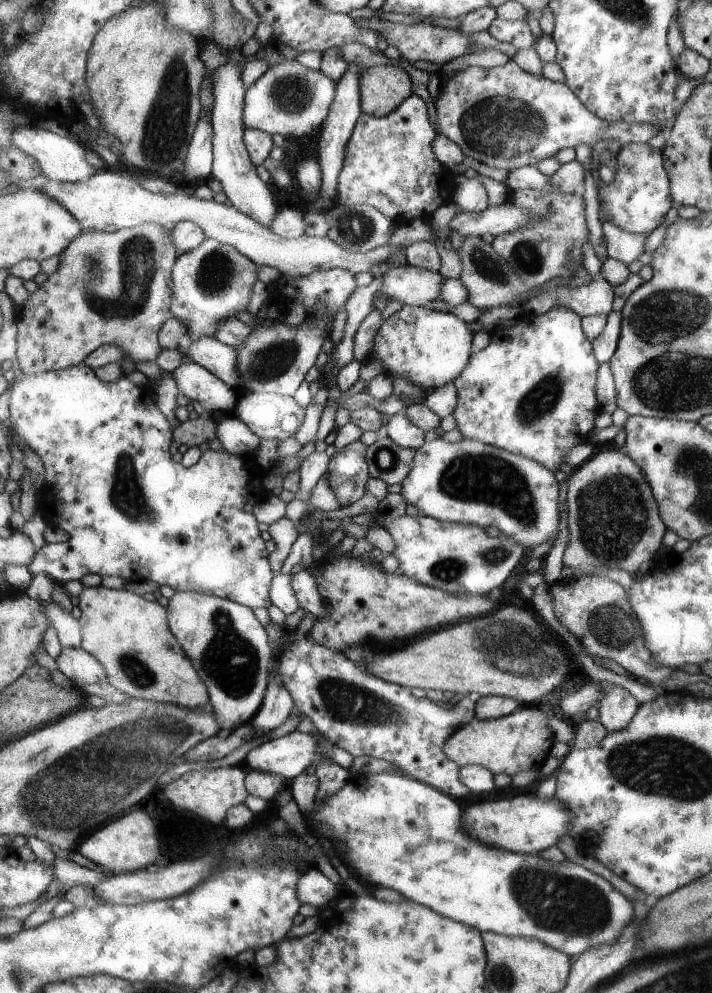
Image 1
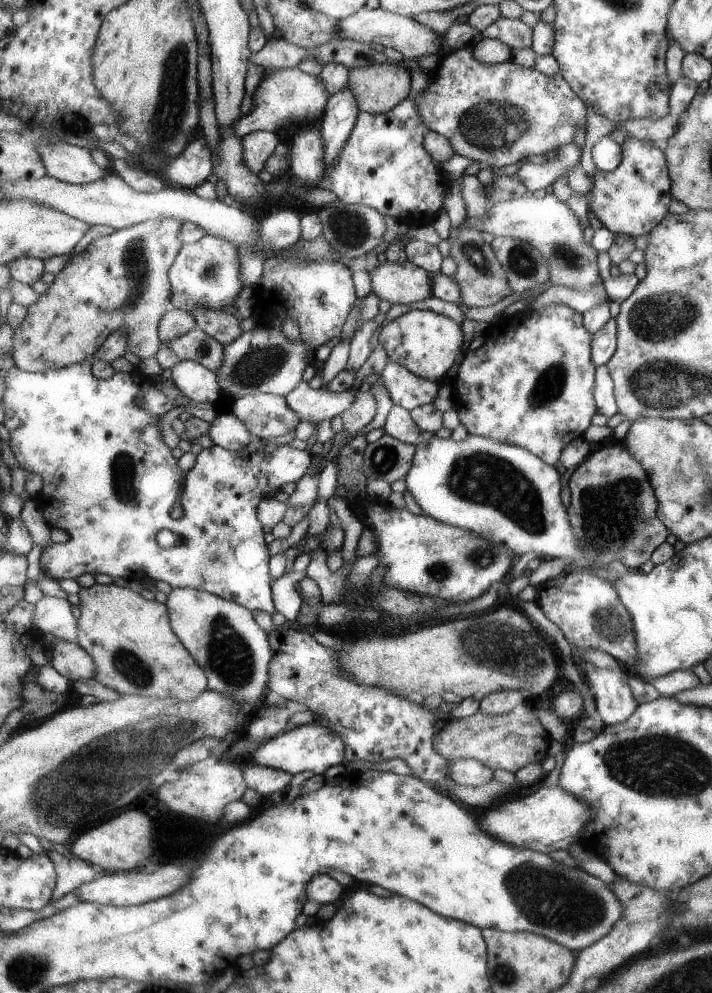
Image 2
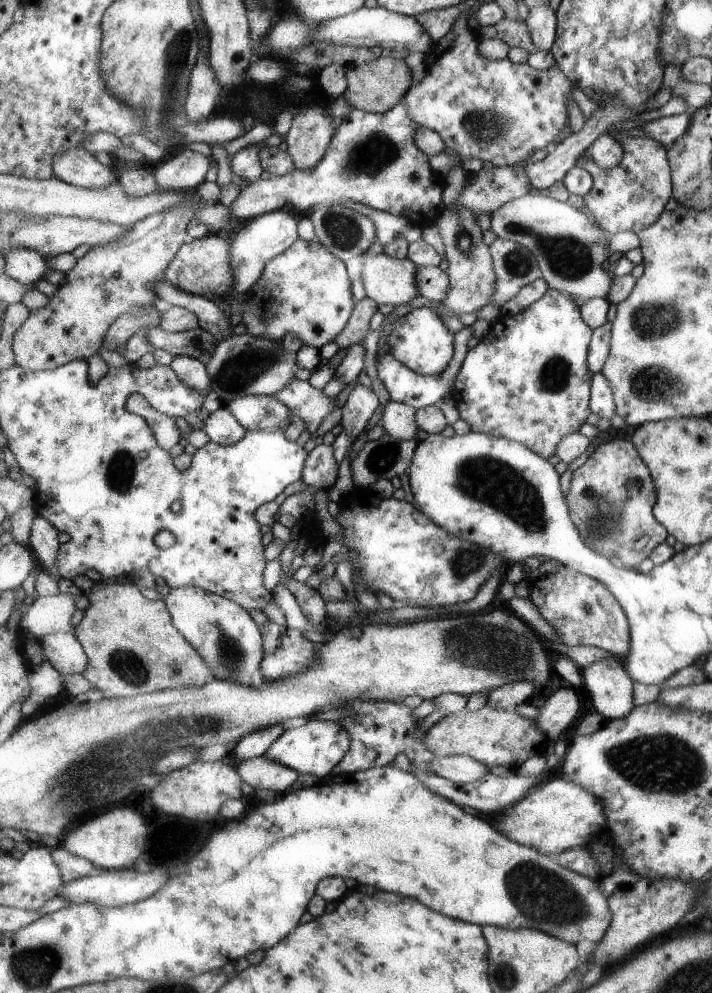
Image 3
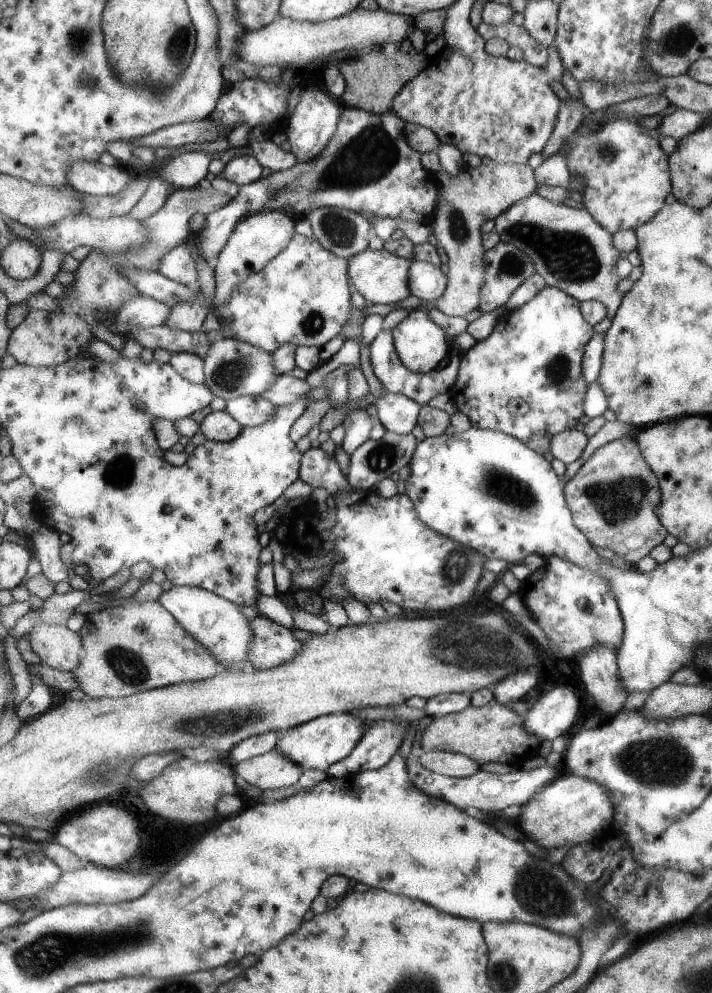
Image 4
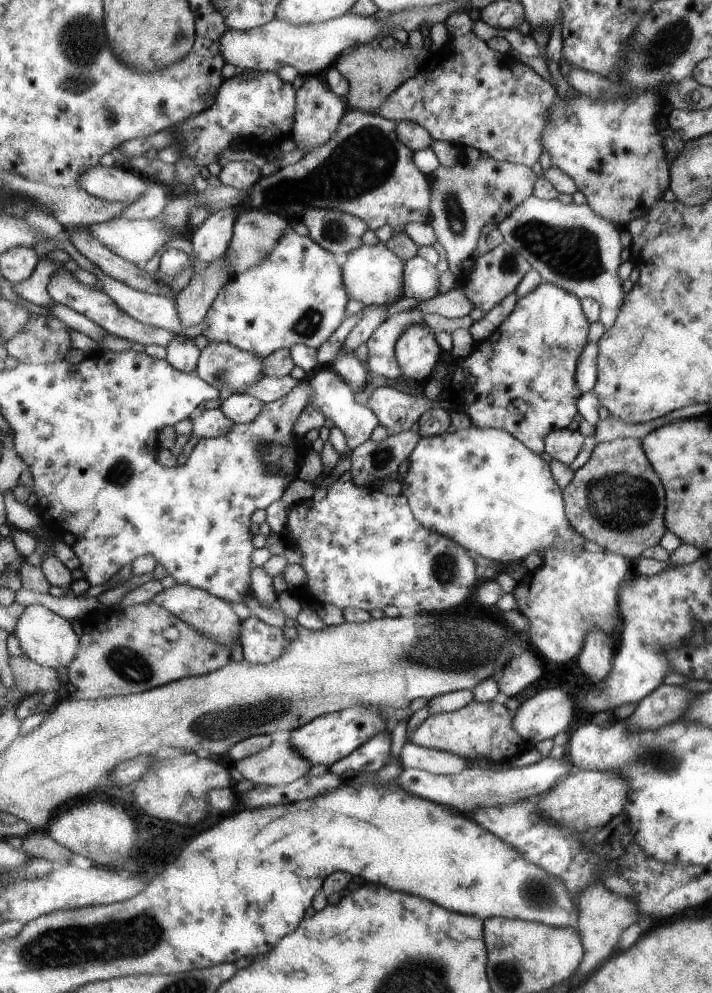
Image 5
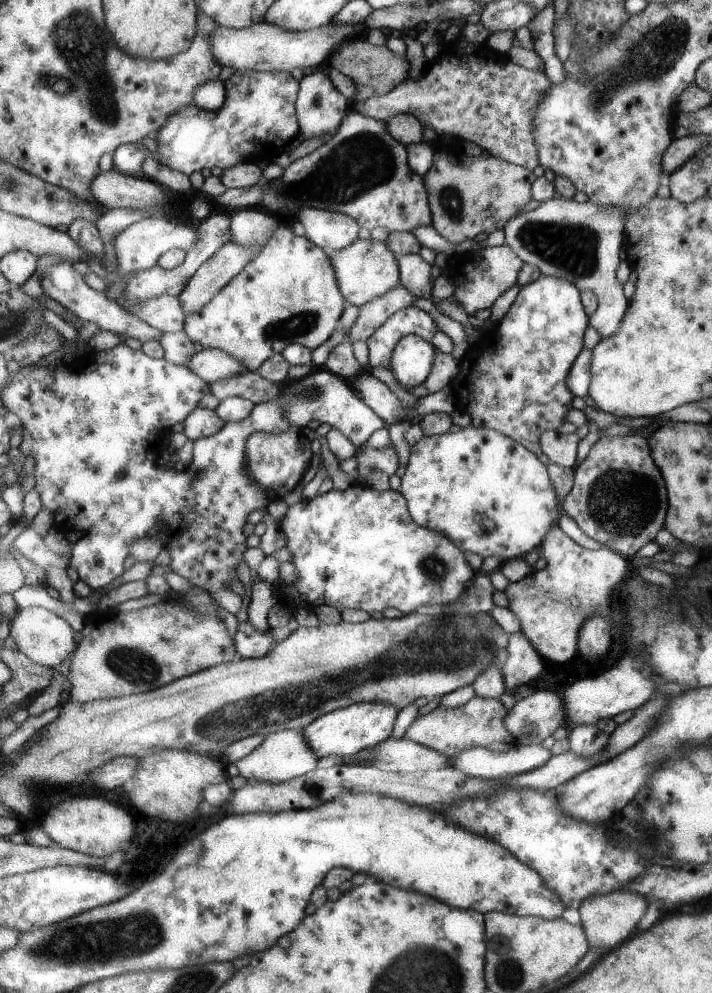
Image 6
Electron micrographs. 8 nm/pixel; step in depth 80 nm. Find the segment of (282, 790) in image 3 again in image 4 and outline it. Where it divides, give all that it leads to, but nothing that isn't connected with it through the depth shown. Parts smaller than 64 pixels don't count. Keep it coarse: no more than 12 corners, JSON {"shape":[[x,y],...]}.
{"shape":[[273,750],[235,771],[266,791],[295,785],[305,769]]}

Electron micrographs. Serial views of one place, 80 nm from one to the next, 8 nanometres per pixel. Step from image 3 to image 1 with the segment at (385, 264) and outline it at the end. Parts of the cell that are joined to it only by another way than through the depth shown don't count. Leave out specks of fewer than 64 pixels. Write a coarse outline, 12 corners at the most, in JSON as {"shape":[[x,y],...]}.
{"shape":[[389,267],[381,292],[405,305],[442,298],[441,271]]}

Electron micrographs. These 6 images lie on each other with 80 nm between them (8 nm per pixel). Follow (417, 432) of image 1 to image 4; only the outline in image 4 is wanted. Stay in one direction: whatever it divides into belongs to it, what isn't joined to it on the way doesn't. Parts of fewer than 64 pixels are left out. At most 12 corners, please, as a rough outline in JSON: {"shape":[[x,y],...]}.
{"shape":[[402,394],[375,400],[387,431],[410,435],[424,406]]}

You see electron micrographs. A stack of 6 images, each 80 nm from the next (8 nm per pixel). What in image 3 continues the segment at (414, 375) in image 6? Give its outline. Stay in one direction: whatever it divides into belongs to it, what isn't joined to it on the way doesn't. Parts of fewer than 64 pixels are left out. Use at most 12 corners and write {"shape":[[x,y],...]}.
{"shape":[[431,307],[399,317],[387,342],[398,361],[441,375],[457,332]]}

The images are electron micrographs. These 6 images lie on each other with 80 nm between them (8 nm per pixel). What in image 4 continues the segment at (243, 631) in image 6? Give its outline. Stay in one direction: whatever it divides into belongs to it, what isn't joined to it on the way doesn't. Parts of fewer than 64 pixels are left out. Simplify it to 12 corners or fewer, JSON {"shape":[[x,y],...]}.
{"shape":[[262,615],[255,631],[251,668],[264,671],[292,661],[303,641]]}

